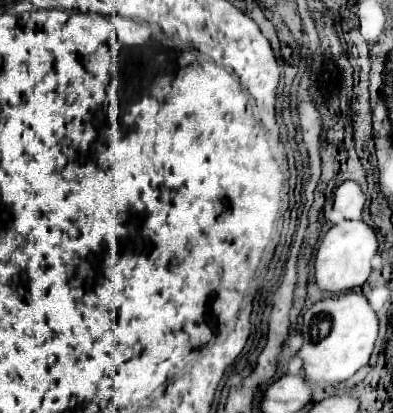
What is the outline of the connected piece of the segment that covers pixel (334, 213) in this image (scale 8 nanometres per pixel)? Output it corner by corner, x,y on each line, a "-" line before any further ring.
347,180
335,190
334,204
331,212
325,217
325,223
330,224
330,228
341,224
343,220
361,220
365,206
365,194
361,188

